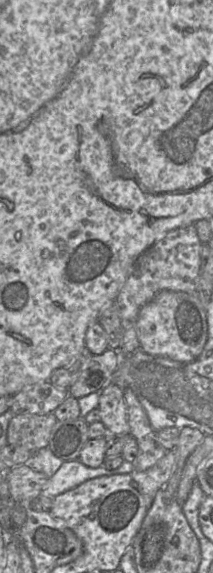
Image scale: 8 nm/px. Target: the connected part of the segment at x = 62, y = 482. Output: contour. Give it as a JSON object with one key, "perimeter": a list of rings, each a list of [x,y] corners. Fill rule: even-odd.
{"perimeter":[[[78,460],[64,461],[60,468],[48,478],[41,495],[54,498],[68,490],[71,490],[87,480],[102,476],[130,474],[134,472],[132,462],[124,461],[122,465],[114,470],[103,467],[90,468]]]}

